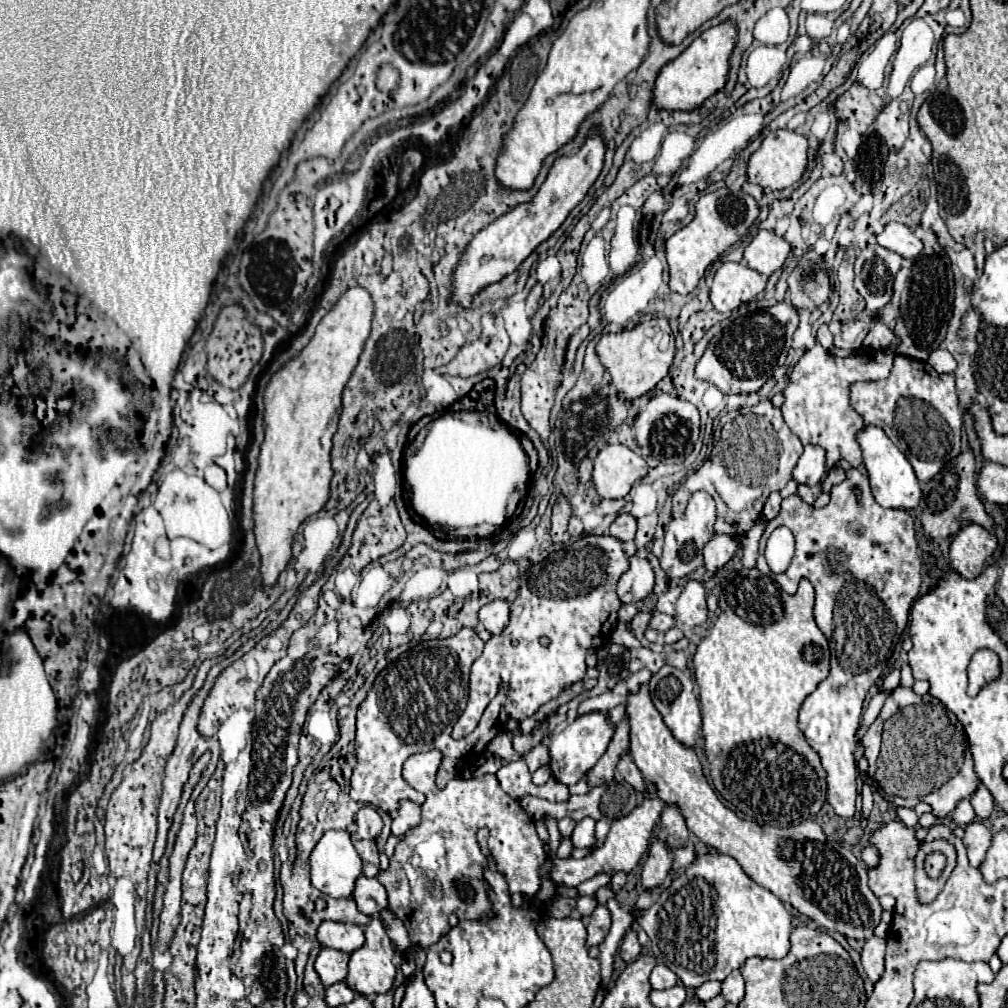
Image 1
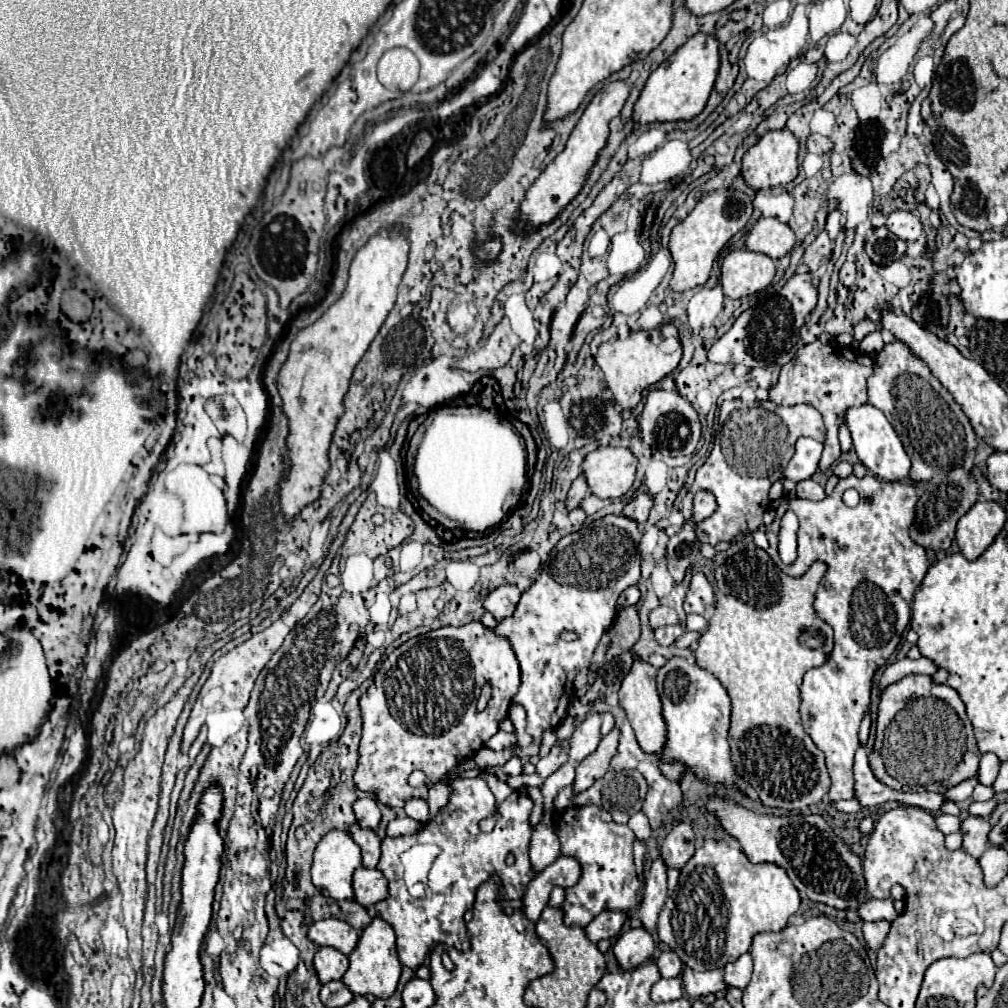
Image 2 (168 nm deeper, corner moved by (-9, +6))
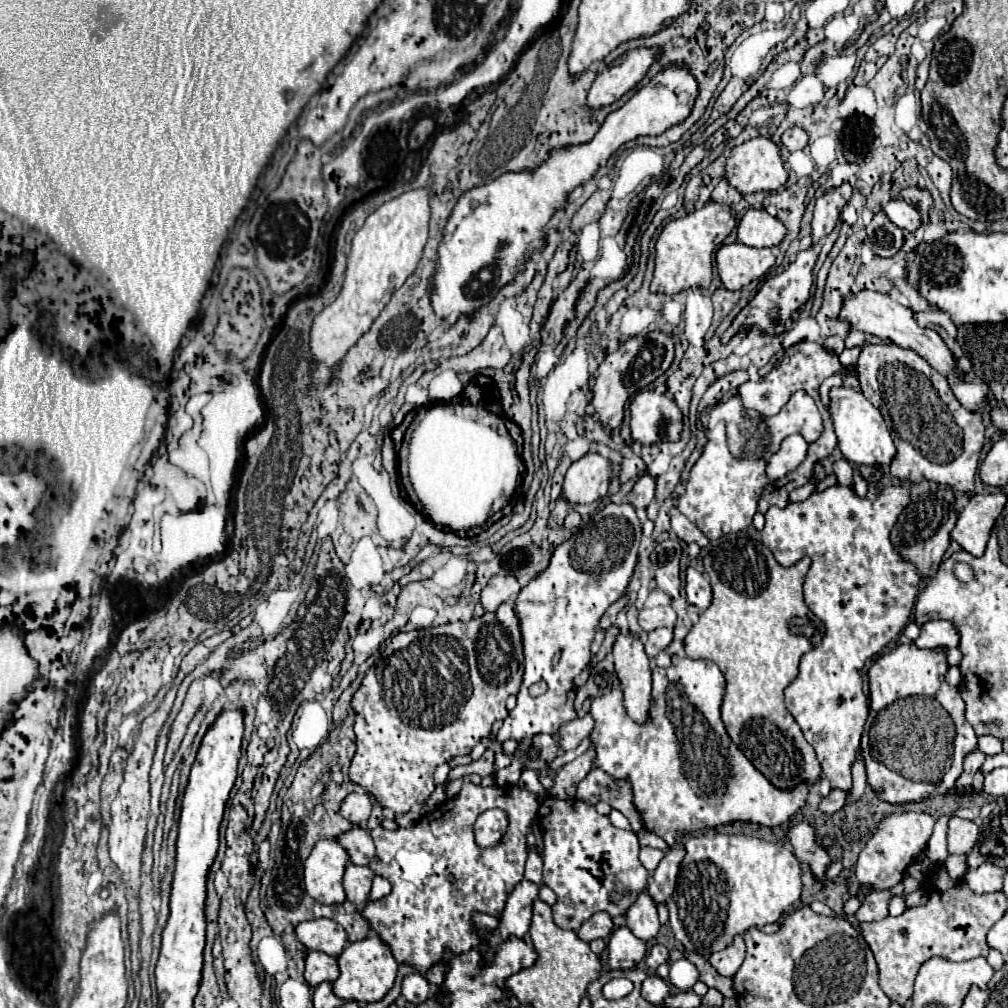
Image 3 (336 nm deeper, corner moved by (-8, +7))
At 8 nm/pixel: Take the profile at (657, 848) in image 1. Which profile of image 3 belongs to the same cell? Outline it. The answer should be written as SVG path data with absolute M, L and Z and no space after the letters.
M642 892L638 896L638 900L628 908L626 926L640 940L652 940L658 934L658 928L660 928L658 912L656 912L656 904L648 896L648 892Z

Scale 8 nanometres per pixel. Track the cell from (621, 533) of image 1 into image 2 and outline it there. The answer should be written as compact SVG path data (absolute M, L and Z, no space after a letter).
M641 493L641 495L637 495L633 501L629 501L625 505L623 515L625 517L631 517L637 525L643 525L647 521L647 517L649 517L651 505L653 505L653 499L647 493Z

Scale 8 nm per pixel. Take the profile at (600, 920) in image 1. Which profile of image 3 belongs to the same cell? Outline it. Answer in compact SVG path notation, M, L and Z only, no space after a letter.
M596 912L594 916L590 916L590 920L586 920L580 930L576 932L580 940L584 942L592 942L596 938L608 938L612 932L612 918L608 912Z

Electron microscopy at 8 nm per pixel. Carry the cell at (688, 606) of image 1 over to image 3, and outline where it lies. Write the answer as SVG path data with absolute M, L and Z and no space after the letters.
M688 566L686 570L686 594L688 594L688 602L698 606L700 612L704 612L712 602L712 588L708 578L692 566Z

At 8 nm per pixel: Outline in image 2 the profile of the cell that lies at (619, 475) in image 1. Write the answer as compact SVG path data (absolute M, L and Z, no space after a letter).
M599 447L585 457L583 473L591 493L597 497L623 497L635 481L637 457L627 447Z

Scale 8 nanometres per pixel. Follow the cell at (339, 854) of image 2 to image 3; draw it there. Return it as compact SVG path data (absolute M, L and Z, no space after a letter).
M320 840L304 862L304 888L320 904L342 904L346 900L342 888L348 852L334 840Z

